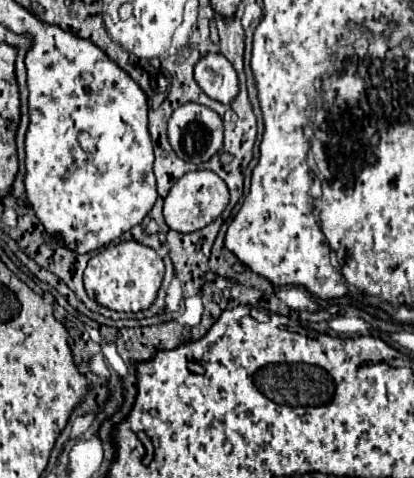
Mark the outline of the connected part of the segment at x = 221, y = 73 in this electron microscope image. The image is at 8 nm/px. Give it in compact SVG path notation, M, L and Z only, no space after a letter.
M226 57L200 59L194 67L194 79L208 97L224 105L230 105L238 95L238 75Z

